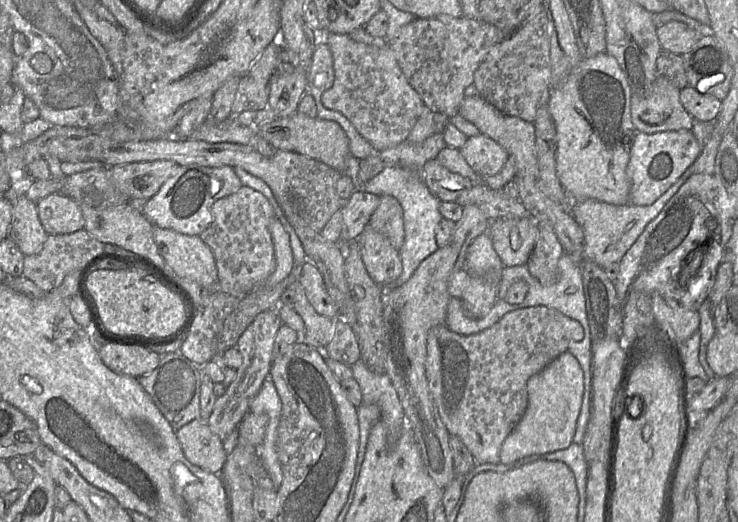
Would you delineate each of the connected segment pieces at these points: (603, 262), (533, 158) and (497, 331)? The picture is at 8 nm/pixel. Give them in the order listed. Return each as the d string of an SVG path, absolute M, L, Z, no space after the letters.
M692 165L654 203L636 206L632 204L613 205L596 199L573 200L569 212L584 232L584 257L605 268L613 262L620 262L637 238L693 174Z
M478 95L465 97L458 114L473 123L481 133L500 144L515 159L517 175L538 179L538 161L533 122L504 114Z
M546 306L516 309L505 314L492 327L475 334L461 335L445 324L429 330L426 357L429 391L448 432L460 438L477 464L501 463L501 446L522 419L528 405L529 378L568 351L571 342L581 341L583 337L584 329L578 321Z

